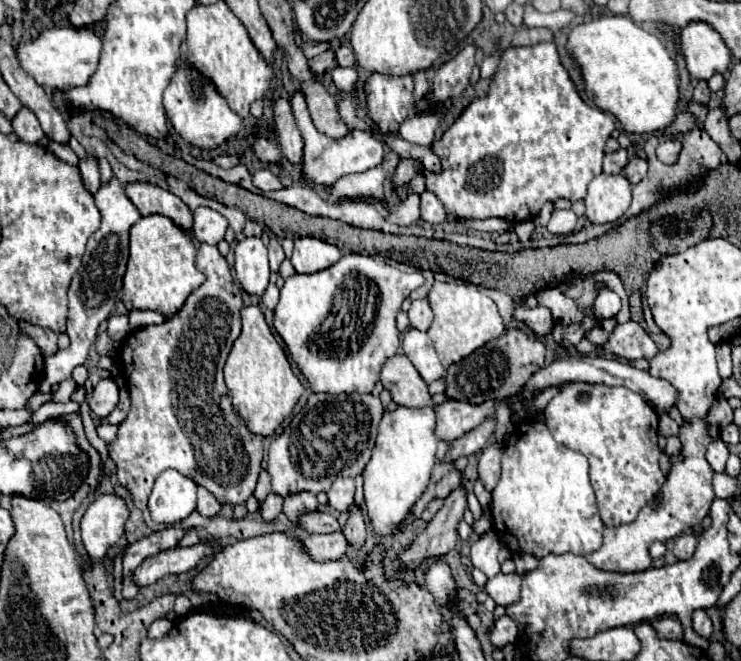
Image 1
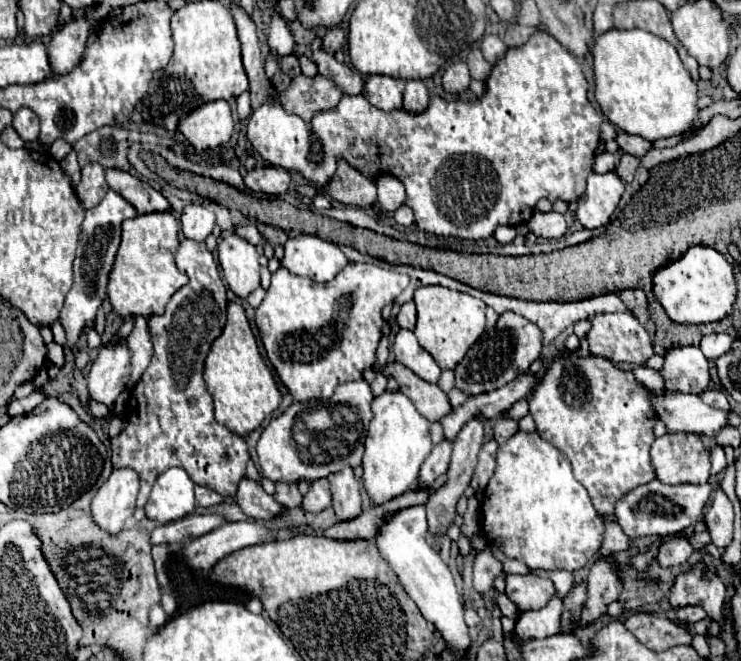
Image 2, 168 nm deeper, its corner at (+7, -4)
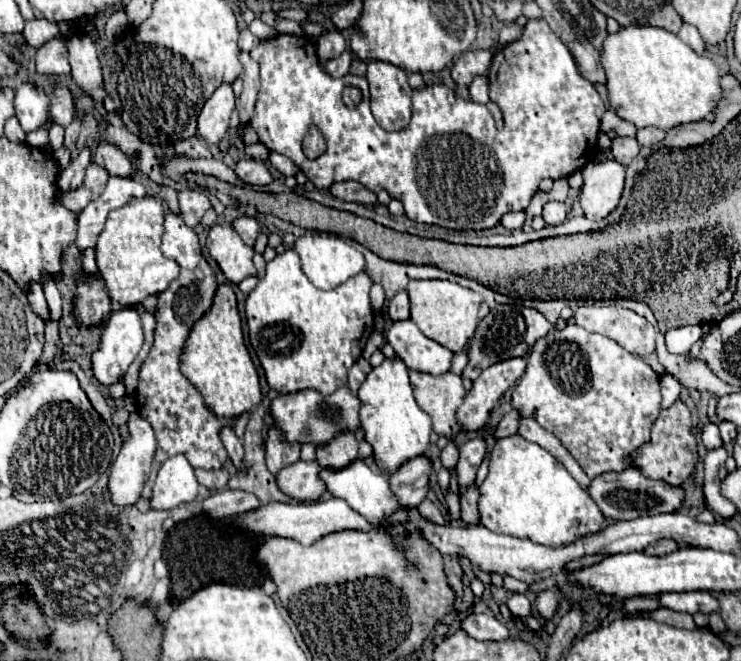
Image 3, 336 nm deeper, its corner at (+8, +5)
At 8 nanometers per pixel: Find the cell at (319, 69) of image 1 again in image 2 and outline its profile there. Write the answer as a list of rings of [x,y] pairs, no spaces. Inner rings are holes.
[[[339,27],[327,29],[327,33],[323,37],[323,51],[335,55],[343,47],[343,41],[345,41],[345,35],[343,35],[343,31]]]

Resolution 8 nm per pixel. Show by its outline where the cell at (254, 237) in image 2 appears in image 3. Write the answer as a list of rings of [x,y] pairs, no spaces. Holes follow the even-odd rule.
[[[248,216],[236,218],[236,220],[232,222],[232,228],[240,234],[240,238],[244,240],[244,244],[254,246],[256,236],[258,236],[258,220],[256,220],[256,218],[248,218]]]

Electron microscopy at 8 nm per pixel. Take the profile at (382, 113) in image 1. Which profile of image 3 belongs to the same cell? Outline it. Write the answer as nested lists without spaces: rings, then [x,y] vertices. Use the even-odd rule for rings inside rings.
[[[372,60],[368,62],[366,78],[370,84],[372,114],[376,122],[388,132],[404,130],[412,116],[412,88],[406,72],[390,62]]]

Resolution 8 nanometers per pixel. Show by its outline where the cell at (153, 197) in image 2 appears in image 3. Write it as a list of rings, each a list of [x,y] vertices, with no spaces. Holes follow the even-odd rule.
[[[100,144],[100,148],[96,148],[92,160],[98,166],[106,168],[112,176],[132,176],[134,174],[130,160],[124,156],[124,152],[120,152],[112,144]]]

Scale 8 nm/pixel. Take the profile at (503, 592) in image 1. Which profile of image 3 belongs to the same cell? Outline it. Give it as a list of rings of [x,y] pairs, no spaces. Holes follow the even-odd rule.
[[[512,594],[506,604],[508,604],[510,612],[512,612],[514,616],[518,616],[518,618],[528,618],[530,612],[532,612],[530,600],[528,600],[524,594]]]

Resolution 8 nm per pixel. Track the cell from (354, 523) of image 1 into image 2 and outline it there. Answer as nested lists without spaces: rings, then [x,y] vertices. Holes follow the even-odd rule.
[[[345,467],[341,473],[327,477],[331,483],[333,493],[333,509],[337,521],[351,521],[353,517],[361,515],[361,491],[359,481],[353,475],[351,467]]]

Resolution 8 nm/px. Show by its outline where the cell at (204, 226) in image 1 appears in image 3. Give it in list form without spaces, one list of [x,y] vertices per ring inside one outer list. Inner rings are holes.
[[[180,190],[178,192],[178,202],[180,202],[180,210],[182,210],[182,218],[188,226],[196,226],[200,224],[204,212],[210,208],[210,200],[206,194],[198,192],[198,190]]]

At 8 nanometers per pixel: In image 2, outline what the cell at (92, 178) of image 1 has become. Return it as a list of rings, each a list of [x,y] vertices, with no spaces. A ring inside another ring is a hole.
[[[57,139],[57,141],[53,141],[53,145],[51,145],[51,149],[49,149],[49,153],[51,153],[57,161],[61,161],[63,155],[67,155],[69,151],[71,151],[71,145],[69,145],[65,139]]]

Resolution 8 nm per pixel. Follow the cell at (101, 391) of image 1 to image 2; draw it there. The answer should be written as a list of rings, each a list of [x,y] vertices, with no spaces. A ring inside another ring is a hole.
[[[127,341],[101,347],[89,373],[89,395],[93,401],[111,407],[129,381]]]

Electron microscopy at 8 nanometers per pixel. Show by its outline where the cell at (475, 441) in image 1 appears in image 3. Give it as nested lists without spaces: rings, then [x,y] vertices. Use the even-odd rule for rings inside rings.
[[[416,456],[388,476],[388,484],[402,506],[418,506],[426,498],[430,468],[432,464],[426,456]]]

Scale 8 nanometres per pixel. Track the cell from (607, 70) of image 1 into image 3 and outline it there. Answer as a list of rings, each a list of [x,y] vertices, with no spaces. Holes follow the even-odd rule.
[[[628,26],[622,28],[618,34],[610,34],[604,40],[602,48],[602,66],[608,76],[608,98],[616,114],[636,128],[654,126],[660,130],[670,130],[680,124],[700,122],[708,114],[712,114],[718,104],[724,100],[724,90],[720,86],[720,70],[716,62],[708,56],[696,54],[690,46],[686,46],[676,34],[654,28],[654,26]]]

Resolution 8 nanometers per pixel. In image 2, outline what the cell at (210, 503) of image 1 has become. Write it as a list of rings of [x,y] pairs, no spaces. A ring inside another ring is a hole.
[[[195,487],[195,499],[199,507],[213,507],[223,501],[223,497],[209,487]]]

